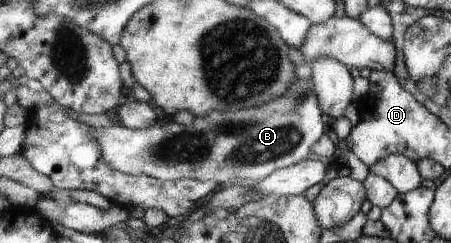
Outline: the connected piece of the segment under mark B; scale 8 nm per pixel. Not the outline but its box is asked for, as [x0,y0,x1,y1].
[95,78,325,186]

